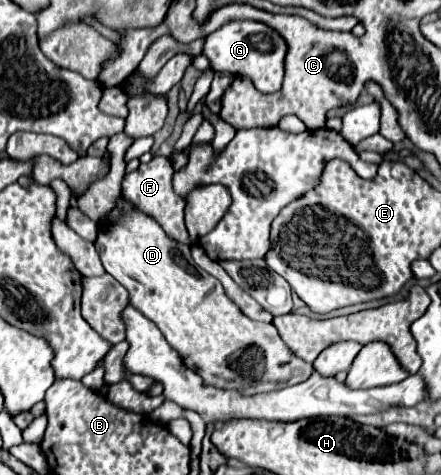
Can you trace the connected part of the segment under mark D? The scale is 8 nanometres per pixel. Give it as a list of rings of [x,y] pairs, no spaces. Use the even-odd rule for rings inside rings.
[[[118,199],[118,207],[126,209],[126,215],[118,223],[100,229],[98,239],[94,243],[102,259],[102,265],[106,273],[110,273],[120,285],[128,289],[130,305],[136,307],[164,333],[168,343],[172,343],[174,349],[180,353],[184,365],[196,371],[202,377],[204,385],[212,385],[218,389],[236,389],[244,395],[258,395],[306,381],[314,373],[312,363],[306,363],[304,359],[296,357],[290,351],[290,347],[280,339],[272,323],[262,323],[246,317],[226,297],[220,281],[194,263],[194,259],[190,257],[190,249],[186,245],[168,239],[154,219],[136,211],[122,199]]]

